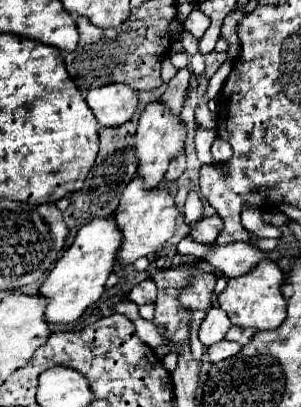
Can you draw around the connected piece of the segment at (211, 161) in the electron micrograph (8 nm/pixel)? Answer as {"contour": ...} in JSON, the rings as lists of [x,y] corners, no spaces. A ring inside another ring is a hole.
{"contour":[[[197,126],[197,130],[195,130],[195,146],[197,146],[197,156],[199,156],[201,164],[209,164],[209,166],[219,166],[221,164],[209,152],[215,138],[217,138],[215,130],[205,130],[205,128]]]}

